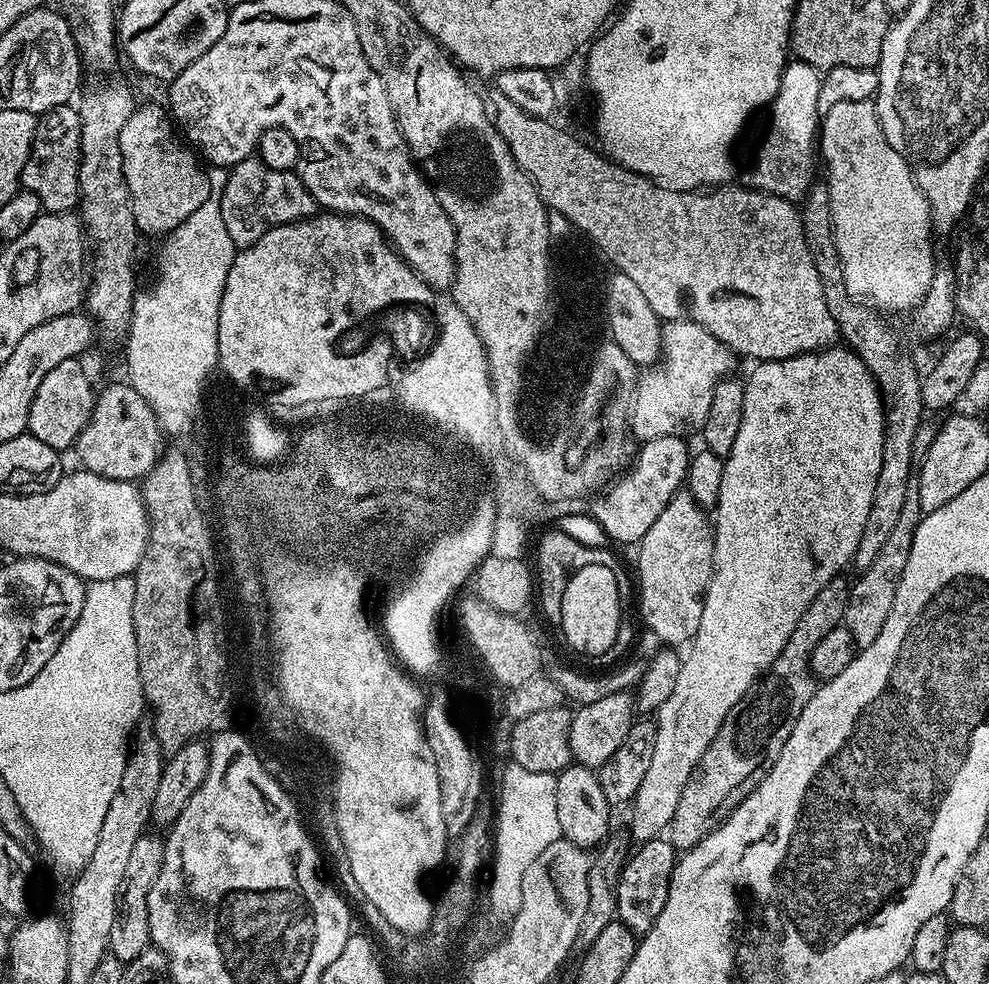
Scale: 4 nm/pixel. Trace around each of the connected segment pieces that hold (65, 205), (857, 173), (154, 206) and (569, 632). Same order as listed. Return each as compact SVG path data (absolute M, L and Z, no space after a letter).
M71 103L39 113L32 152L20 175L23 191L38 194L44 212L70 212L80 203L80 113Z
M863 100L862 102L842 102L839 106L833 106L830 111L823 113L818 129L818 152L822 157L822 164L828 167L828 201L832 207L832 237L836 243L838 258L841 262L842 278L844 279L844 289L854 300L861 304L868 305L869 308L877 313L884 312L908 312L911 313L919 304L920 299L928 293L930 282L936 275L937 263L932 262L932 246L928 242L928 228L930 229L930 209L928 199L920 193L920 187L916 185L916 180L912 177L912 172L908 164L897 154L892 147L892 141L887 140L882 134L880 119L876 113L876 106L872 100Z
M152 104L145 108L137 107L130 114L126 126L122 126L120 135L122 166L126 174L126 186L130 190L136 226L145 237L157 238L173 232L178 225L186 222L186 218L190 218L190 214L194 214L194 210L198 210L198 206L202 206L202 202L213 195L205 165L198 159L197 153L177 135L169 113L161 108Z
M585 566L572 573L562 594L561 622L559 631L564 631L564 640L576 652L584 656L599 658L610 650L619 633L622 619L622 601L614 572L606 566Z

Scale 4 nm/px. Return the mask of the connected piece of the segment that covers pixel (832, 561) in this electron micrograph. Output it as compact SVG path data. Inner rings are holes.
M847 346L821 348L818 352L807 352L785 360L765 360L753 368L756 369L744 380L742 423L738 426L738 438L734 438L734 446L728 451L728 455L723 457L721 492L714 507L716 520L714 516L712 577L703 599L702 622L698 622L698 630L690 641L688 656L686 652L681 659L678 682L674 682L674 694L670 694L670 698L666 698L666 702L662 702L660 709L654 713L656 726L654 758L650 758L646 778L642 778L642 786L630 801L632 836L636 842L655 840L669 827L686 782L698 766L702 754L706 754L706 746L714 742L714 734L718 734L728 711L749 695L760 677L771 668L778 654L786 646L790 634L794 634L794 626L798 626L798 618L802 618L806 606L810 606L810 602L818 598L818 594L827 584L833 583L839 577L836 575L847 564L853 563L858 550L858 541L862 539L862 530L866 527L866 517L870 514L870 502L874 502L874 486L878 483L878 470L882 470L884 401L880 398L880 389L876 387L876 380L868 367L864 365L862 358L852 353L851 348Z

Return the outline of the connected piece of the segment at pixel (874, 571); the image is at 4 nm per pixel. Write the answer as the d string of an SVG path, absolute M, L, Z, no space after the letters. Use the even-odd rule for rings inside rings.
M915 490L906 494L906 506L902 506L902 514L898 514L898 523L894 531L888 535L882 551L874 557L874 562L859 573L860 577L847 589L848 603L844 606L843 627L850 630L857 649L870 646L874 638L882 631L886 622L886 614L890 614L890 606L894 606L894 594L898 594L898 582L902 578L902 570L906 570L906 562L910 562L910 546L914 546L914 534L920 524L920 503Z

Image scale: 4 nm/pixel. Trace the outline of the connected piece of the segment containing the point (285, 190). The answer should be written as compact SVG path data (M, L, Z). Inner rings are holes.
M251 156L233 165L227 184L219 195L222 220L238 250L249 248L278 225L292 224L315 215L316 203L295 171L276 171Z

